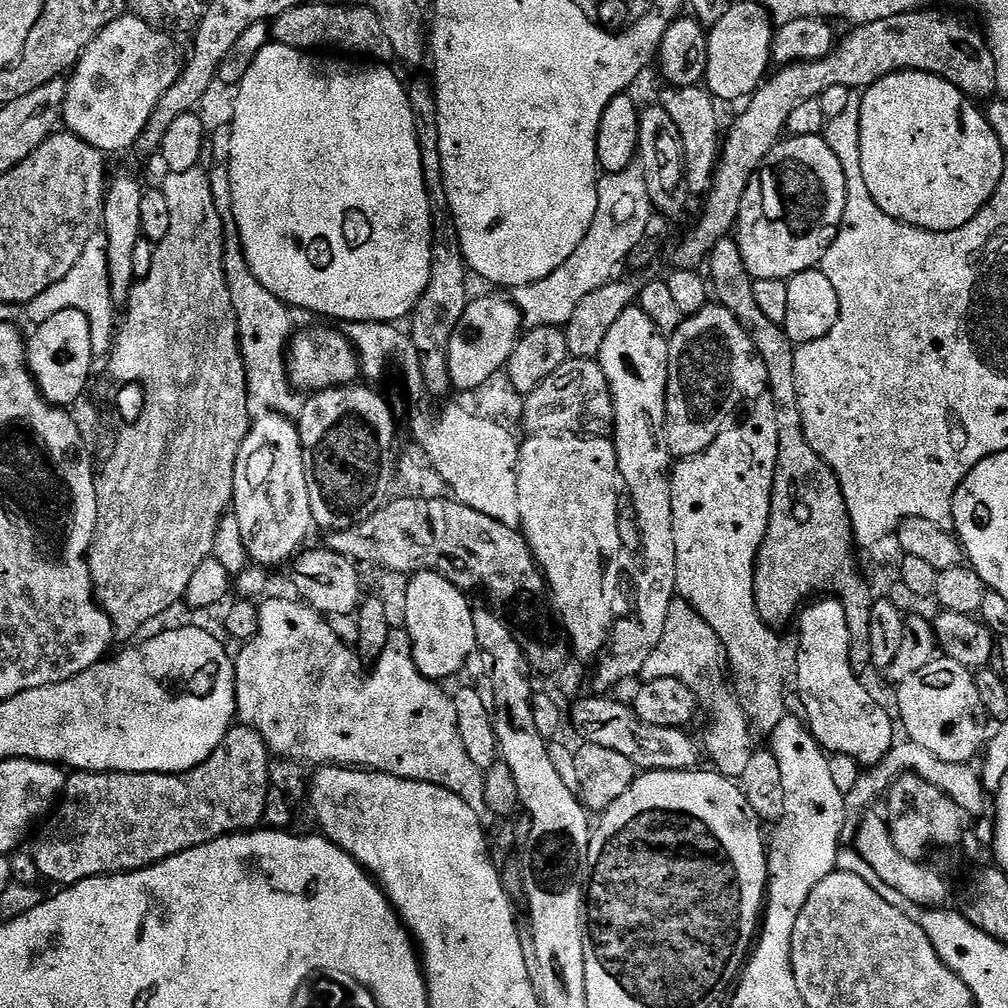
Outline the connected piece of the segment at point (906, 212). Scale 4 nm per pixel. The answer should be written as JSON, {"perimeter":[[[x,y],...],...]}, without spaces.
{"perimeter":[[[895,72],[863,89],[862,178],[866,178],[870,198],[890,218],[931,232],[949,232],[966,226],[988,204],[1006,167],[1006,149],[998,142],[987,115],[975,107],[979,108],[950,82],[929,72]]]}

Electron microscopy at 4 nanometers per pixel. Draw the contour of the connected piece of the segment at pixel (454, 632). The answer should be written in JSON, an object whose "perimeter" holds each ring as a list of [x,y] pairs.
{"perimeter":[[[417,572],[407,581],[408,589],[404,592],[404,622],[409,638],[412,640],[412,657],[418,670],[428,680],[445,682],[456,676],[464,668],[464,663],[477,651],[474,638],[473,605],[468,605],[465,593],[458,586],[451,584],[437,572]]]}

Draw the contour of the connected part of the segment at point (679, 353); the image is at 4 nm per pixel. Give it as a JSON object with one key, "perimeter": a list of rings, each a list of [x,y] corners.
{"perimeter":[[[710,302],[702,310],[685,318],[668,340],[668,389],[664,419],[668,451],[676,458],[702,454],[715,442],[718,434],[729,423],[728,415],[743,400],[755,402],[768,391],[766,362],[762,362],[750,334],[746,334],[746,330],[740,325],[738,318],[730,314],[730,310],[726,310],[718,302]]]}

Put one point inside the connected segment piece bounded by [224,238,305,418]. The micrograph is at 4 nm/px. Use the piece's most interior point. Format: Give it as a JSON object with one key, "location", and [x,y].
{"location":[265,323]}

